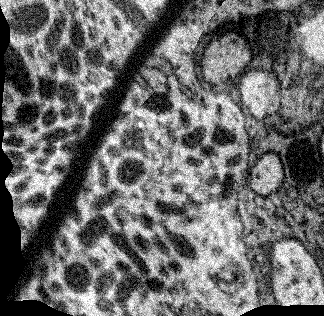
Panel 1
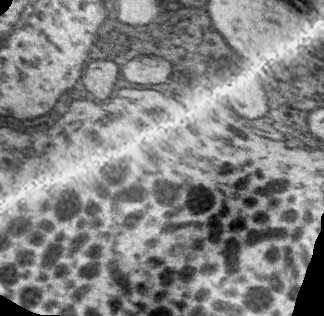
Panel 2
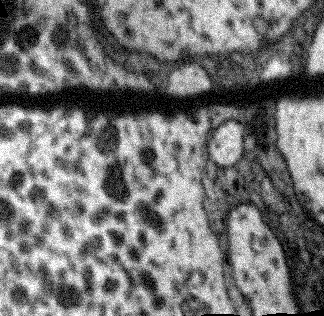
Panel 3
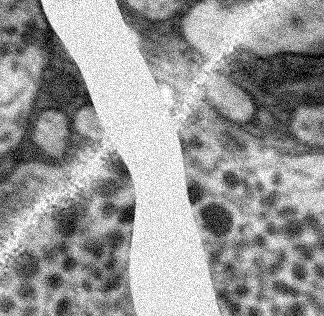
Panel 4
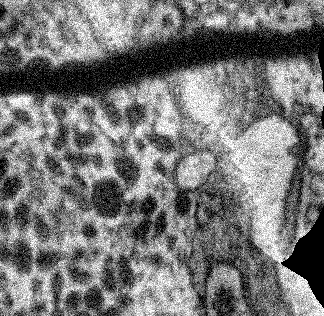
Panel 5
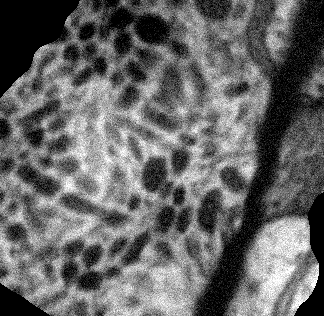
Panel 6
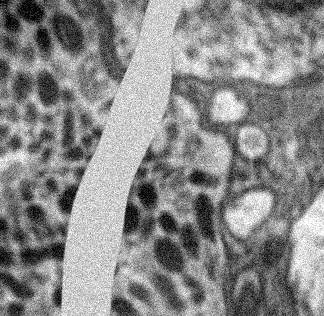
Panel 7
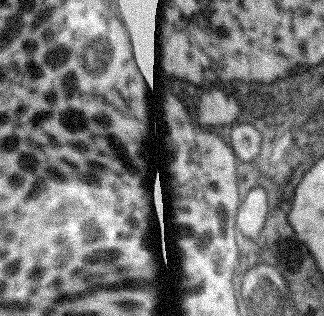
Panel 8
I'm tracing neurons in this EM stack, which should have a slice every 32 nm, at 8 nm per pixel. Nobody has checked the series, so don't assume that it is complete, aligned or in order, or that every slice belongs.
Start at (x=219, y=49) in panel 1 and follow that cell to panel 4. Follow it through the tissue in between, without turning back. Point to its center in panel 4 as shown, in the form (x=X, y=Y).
(x=51, y=132)

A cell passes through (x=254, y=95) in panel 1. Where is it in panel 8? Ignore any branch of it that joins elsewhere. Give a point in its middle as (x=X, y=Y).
(x=247, y=142)

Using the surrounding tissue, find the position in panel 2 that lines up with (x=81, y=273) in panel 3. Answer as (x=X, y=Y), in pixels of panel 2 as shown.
(x=246, y=275)

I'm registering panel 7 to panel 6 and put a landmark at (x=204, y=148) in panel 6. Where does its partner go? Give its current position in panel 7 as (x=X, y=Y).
(x=159, y=170)

